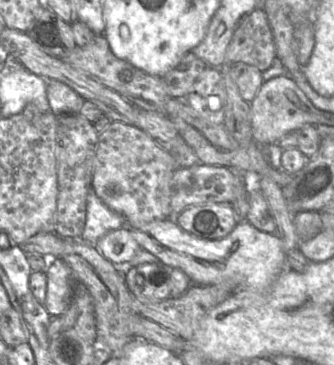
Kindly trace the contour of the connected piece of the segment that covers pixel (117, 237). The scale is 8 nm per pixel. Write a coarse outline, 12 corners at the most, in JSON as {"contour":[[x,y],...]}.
{"contour":[[127,225],[95,244],[119,267],[142,250]]}

